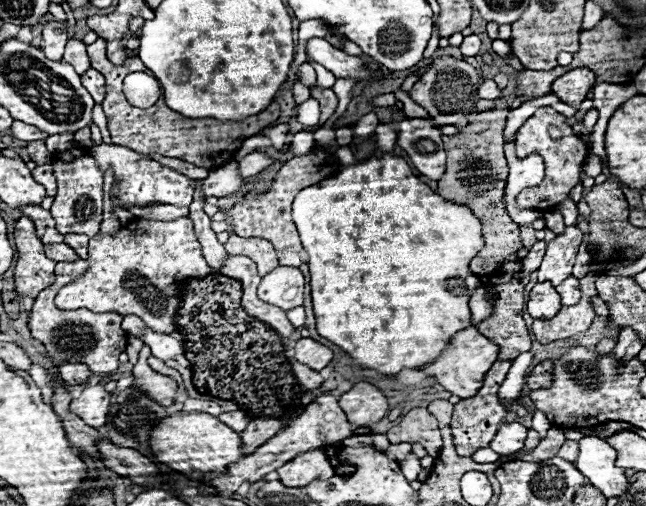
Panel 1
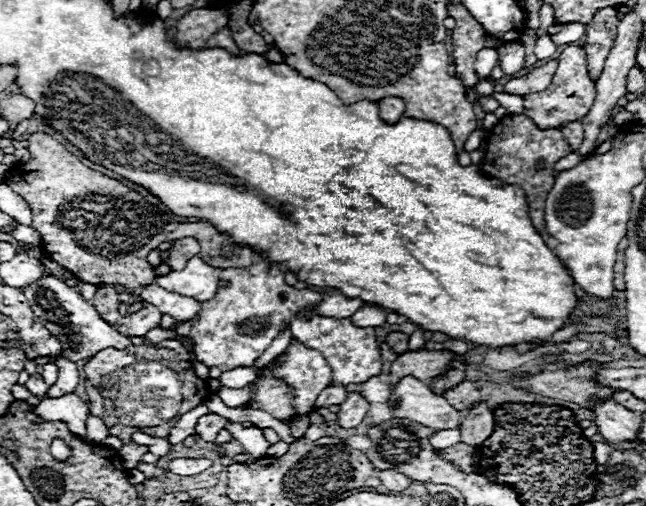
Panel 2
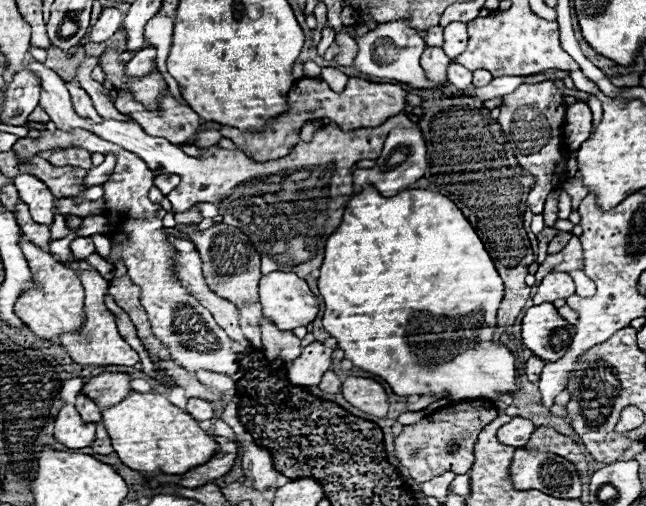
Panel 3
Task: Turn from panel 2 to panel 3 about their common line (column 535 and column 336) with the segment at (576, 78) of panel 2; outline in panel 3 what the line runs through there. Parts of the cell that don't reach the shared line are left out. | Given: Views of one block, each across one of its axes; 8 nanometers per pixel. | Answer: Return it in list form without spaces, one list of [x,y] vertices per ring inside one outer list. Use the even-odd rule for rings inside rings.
[[[304,76],[294,84],[294,88],[288,94],[288,110],[282,116],[278,116],[278,120],[270,120],[264,130],[242,132],[238,128],[222,126],[220,132],[224,138],[230,138],[250,158],[254,158],[258,162],[268,162],[268,160],[276,160],[276,158],[286,156],[290,152],[290,148],[294,146],[294,140],[298,140],[300,128],[310,120],[328,118],[328,120],[336,122],[342,130],[376,128],[376,126],[384,124],[390,116],[396,116],[404,110],[406,96],[408,96],[408,92],[404,92],[400,86],[374,84],[374,82],[360,80],[360,78],[350,78],[344,92],[336,94],[320,78],[306,78]]]

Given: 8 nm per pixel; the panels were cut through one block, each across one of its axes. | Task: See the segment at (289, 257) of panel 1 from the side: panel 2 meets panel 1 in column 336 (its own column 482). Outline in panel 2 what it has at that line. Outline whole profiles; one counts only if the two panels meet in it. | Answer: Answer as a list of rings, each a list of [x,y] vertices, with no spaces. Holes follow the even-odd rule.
[[[506,114],[504,118],[498,120],[494,128],[488,130],[486,154],[480,164],[482,172],[492,178],[500,178],[506,184],[518,184],[524,188],[524,192],[530,196],[528,198],[530,218],[536,224],[536,230],[544,236],[544,240],[550,238],[544,228],[544,202],[548,190],[554,184],[554,176],[556,176],[554,162],[560,160],[560,156],[568,156],[568,152],[572,152],[572,148],[566,142],[560,128],[538,130],[536,124],[524,114]]]

